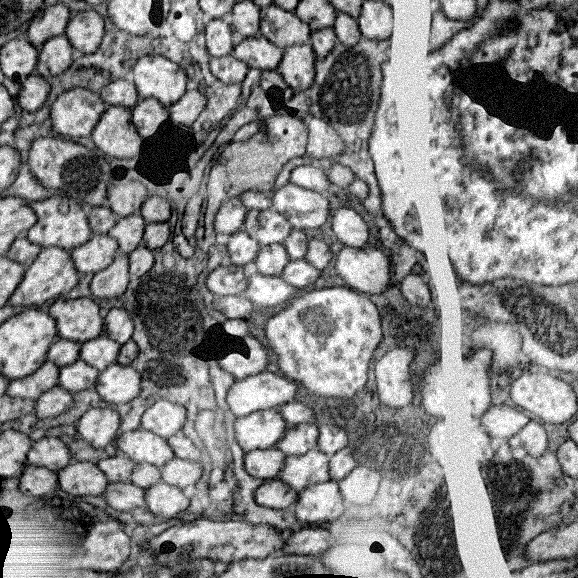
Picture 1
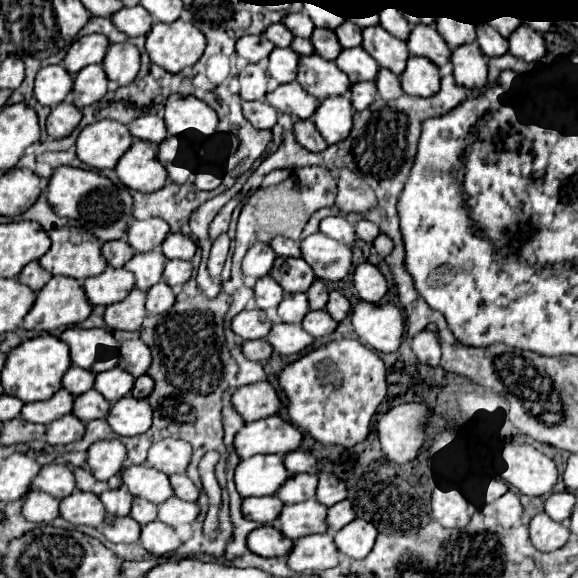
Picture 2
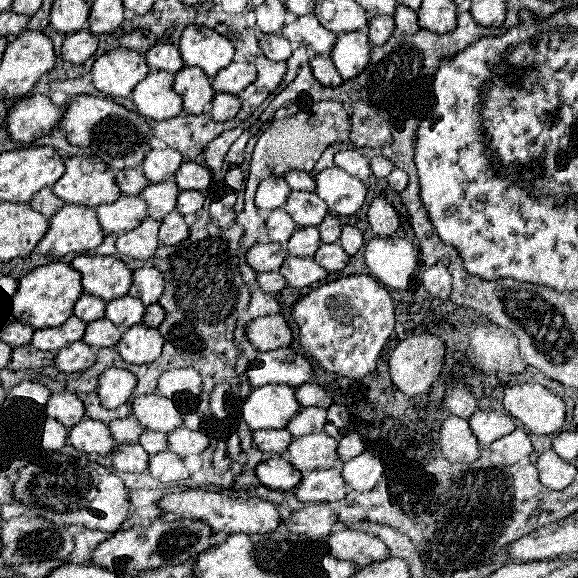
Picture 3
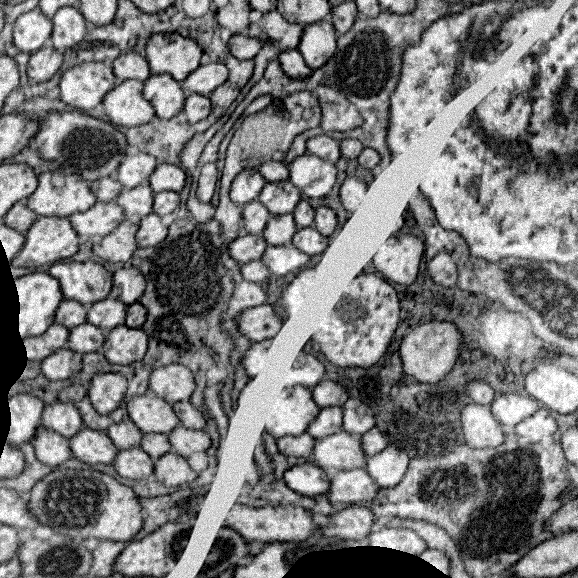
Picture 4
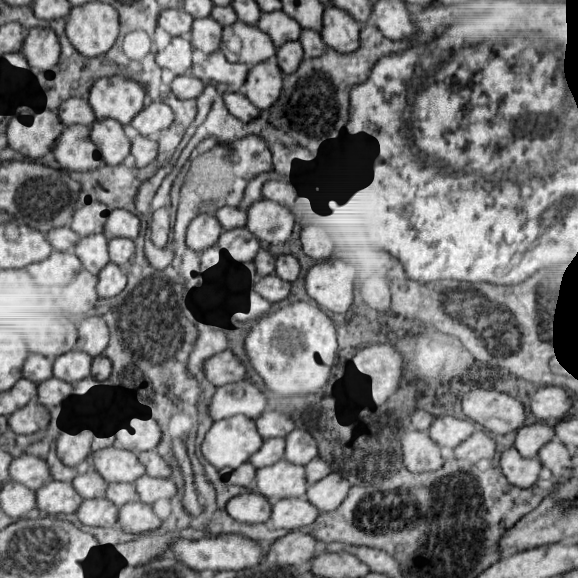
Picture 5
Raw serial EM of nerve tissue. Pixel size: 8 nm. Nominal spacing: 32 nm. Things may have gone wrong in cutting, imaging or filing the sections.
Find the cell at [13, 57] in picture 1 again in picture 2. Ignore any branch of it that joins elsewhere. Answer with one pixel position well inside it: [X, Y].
[53, 85]

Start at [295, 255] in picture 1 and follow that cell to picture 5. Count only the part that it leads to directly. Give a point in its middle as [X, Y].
[264, 263]

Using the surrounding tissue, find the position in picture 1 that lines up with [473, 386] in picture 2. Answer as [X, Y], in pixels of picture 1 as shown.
[483, 320]

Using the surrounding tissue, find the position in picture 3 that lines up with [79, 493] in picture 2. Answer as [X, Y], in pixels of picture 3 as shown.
[86, 420]

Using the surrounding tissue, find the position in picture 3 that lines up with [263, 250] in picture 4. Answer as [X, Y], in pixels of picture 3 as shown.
[286, 262]

